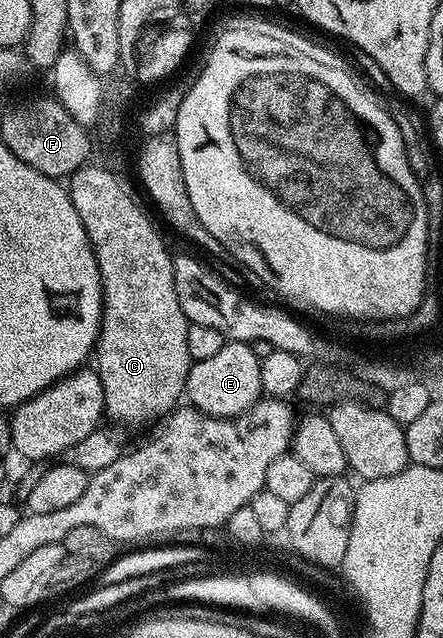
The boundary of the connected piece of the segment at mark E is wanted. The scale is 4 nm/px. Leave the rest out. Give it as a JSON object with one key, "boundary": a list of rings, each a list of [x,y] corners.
{"boundary":[[[228,340],[218,354],[193,363],[184,390],[187,403],[208,416],[226,418],[242,414],[262,398],[260,359],[254,354],[251,343]]]}

